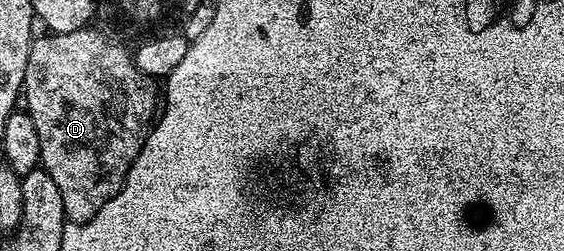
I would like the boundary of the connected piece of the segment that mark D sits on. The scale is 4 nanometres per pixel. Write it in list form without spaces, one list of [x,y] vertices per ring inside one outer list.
[[[86,25],[71,33],[38,34],[27,57],[23,88],[24,106],[39,133],[40,166],[59,185],[65,218],[71,223],[86,223],[121,191],[159,111],[158,84],[156,87],[156,82],[138,69],[132,54],[125,52],[120,42],[91,28]]]

